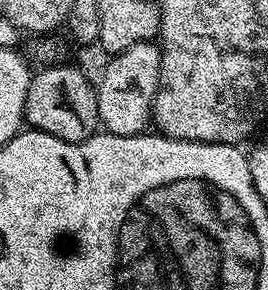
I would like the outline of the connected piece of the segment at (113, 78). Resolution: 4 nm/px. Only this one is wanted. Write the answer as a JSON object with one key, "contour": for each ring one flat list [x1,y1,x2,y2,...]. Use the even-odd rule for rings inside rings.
{"contour":[[156,43,136,44,129,46,127,50,110,55,101,72,101,81,96,81,97,101,99,102,100,127,104,131,116,136,139,136,150,127,153,115,153,103,161,77,161,49]]}

